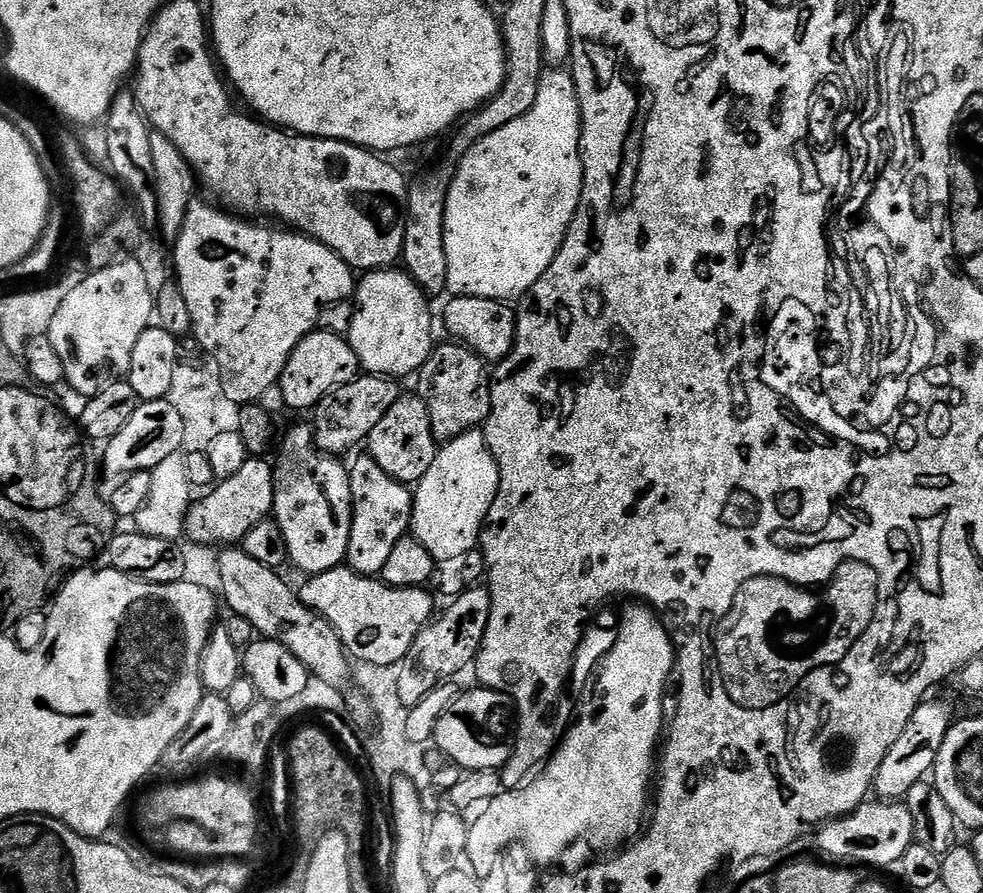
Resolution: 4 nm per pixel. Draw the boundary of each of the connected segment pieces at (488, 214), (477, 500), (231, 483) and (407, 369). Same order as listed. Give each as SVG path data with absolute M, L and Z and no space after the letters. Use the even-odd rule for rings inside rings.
M552 66L540 75L538 96L534 98L534 106L522 114L522 118L514 118L502 130L494 130L494 134L486 134L482 142L478 142L467 152L460 163L456 165L456 173L452 179L452 185L448 188L446 198L446 222L444 233L446 234L446 270L448 271L448 292L452 296L469 296L470 298L490 298L491 300L502 300L505 302L515 301L523 298L546 274L550 262L560 253L560 247L564 236L568 232L570 222L580 205L580 195L584 185L584 167L580 157L580 103L578 102L578 90L574 86L574 78L571 71L560 66Z
M480 428L458 434L458 438L447 441L437 451L430 470L415 485L410 529L411 535L430 550L433 561L455 558L479 545L480 531L490 514L490 506L494 506L499 481L494 454L490 454Z
M249 458L234 474L234 478L219 481L207 494L195 501L188 510L186 525L187 539L196 544L220 544L236 546L258 526L258 522L269 519L273 511L274 485L272 484L273 465L264 458Z
M390 267L361 275L354 293L355 300L356 309L352 312L346 339L361 369L373 376L393 378L419 373L434 347L432 312L428 309L430 300L424 291L409 278L407 272Z

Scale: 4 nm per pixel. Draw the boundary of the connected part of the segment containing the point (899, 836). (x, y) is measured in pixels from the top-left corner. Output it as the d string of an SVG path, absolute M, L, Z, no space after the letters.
M872 803L859 804L849 816L837 816L836 819L829 820L827 824L819 825L815 829L816 844L828 855L825 857L836 862L851 862L856 866L869 864L872 868L899 865L902 854L906 854L906 850L914 843L914 826L907 803Z

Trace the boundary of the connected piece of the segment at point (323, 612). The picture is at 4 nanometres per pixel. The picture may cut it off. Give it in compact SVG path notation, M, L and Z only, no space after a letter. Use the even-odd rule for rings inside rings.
M347 566L328 569L316 575L309 575L304 585L299 585L300 601L317 612L327 624L338 634L344 643L344 651L353 661L361 660L364 664L373 664L376 668L388 668L399 665L405 654L410 650L419 632L432 619L434 596L431 591L423 587L418 588L391 588L379 578L359 576Z

